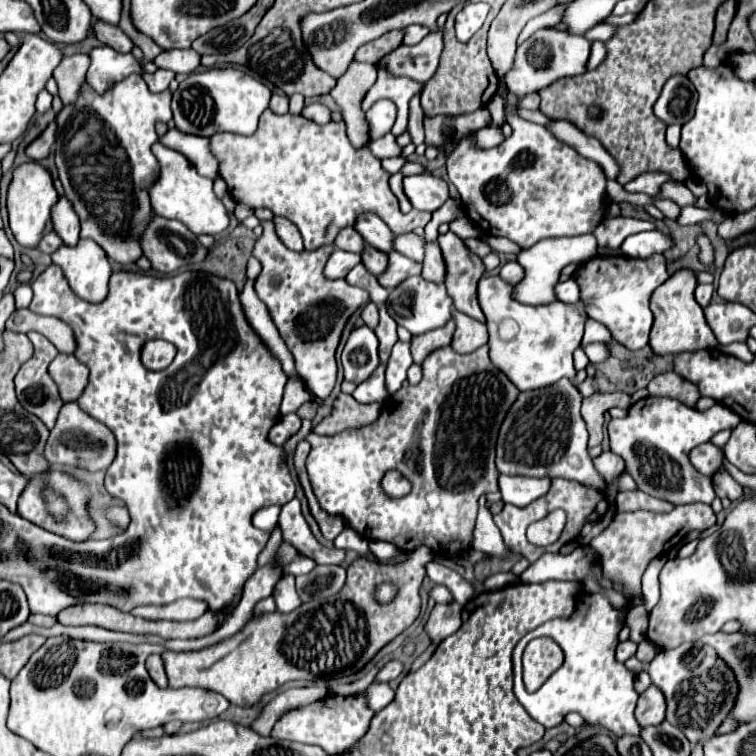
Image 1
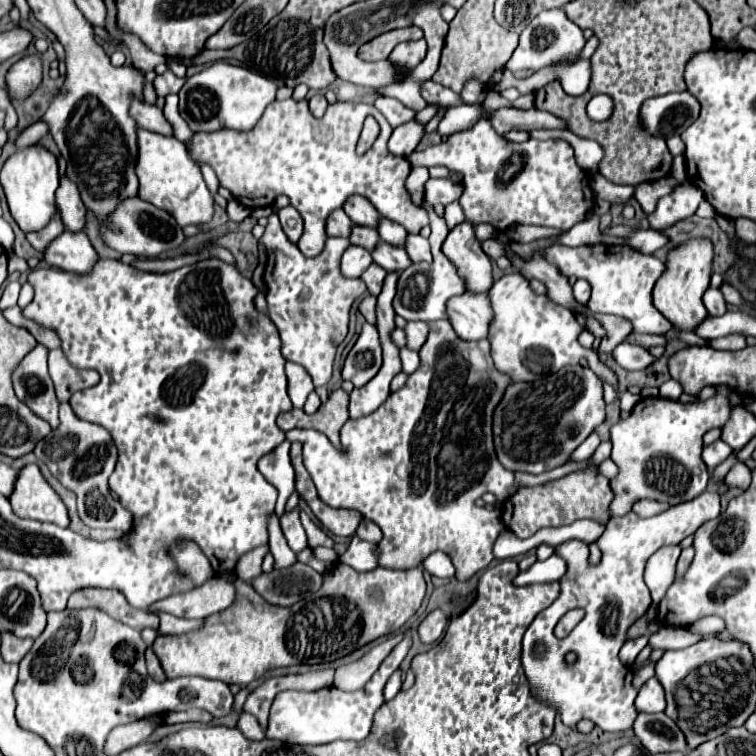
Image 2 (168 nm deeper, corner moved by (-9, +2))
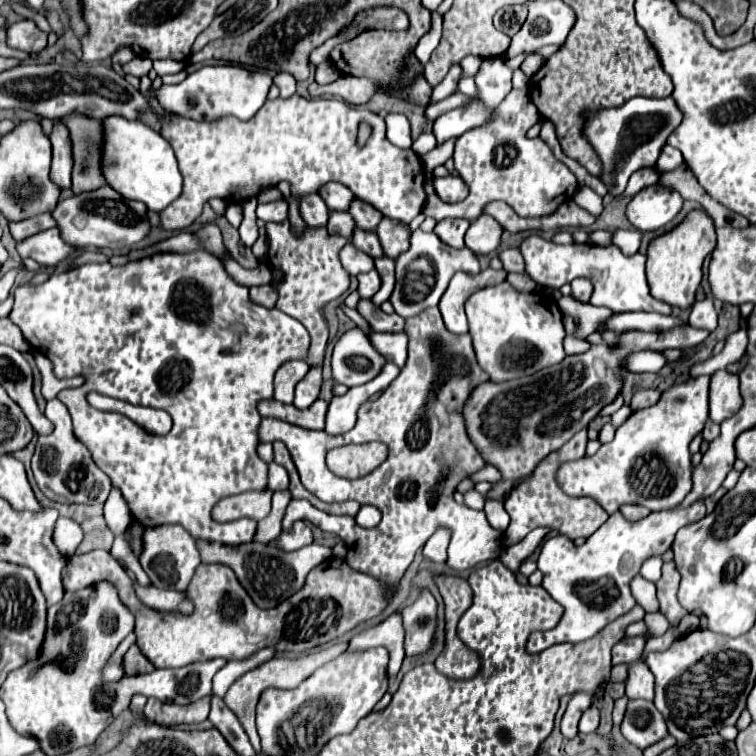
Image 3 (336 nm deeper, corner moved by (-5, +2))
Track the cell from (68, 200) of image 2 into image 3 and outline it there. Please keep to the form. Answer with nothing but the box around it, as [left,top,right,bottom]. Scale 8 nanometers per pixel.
[51,126,73,190]

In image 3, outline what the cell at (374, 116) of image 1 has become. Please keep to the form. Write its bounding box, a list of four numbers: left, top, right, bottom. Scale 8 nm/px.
[145,94,425,236]

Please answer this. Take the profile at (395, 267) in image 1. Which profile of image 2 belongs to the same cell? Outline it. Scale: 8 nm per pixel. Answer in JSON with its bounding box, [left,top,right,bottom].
[371,242,411,272]

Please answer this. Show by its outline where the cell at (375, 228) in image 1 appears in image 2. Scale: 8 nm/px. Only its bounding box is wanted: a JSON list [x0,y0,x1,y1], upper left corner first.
[343,194,379,228]

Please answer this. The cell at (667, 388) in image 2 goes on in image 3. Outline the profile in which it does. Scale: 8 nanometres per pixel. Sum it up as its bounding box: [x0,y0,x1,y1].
[689,328,747,378]

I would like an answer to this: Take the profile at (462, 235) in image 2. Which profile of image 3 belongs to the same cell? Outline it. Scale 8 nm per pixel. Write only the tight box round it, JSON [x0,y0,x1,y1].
[435,218,469,250]

